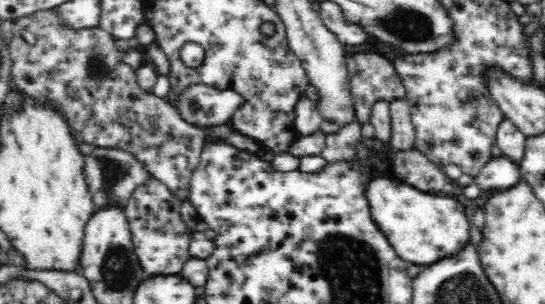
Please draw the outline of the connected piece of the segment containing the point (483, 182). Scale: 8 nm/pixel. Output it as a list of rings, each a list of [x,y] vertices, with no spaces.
[[[501,154],[491,157],[491,161],[474,178],[474,182],[482,191],[481,195],[486,195],[488,191],[500,191],[518,183],[520,165],[510,162],[508,157]]]

